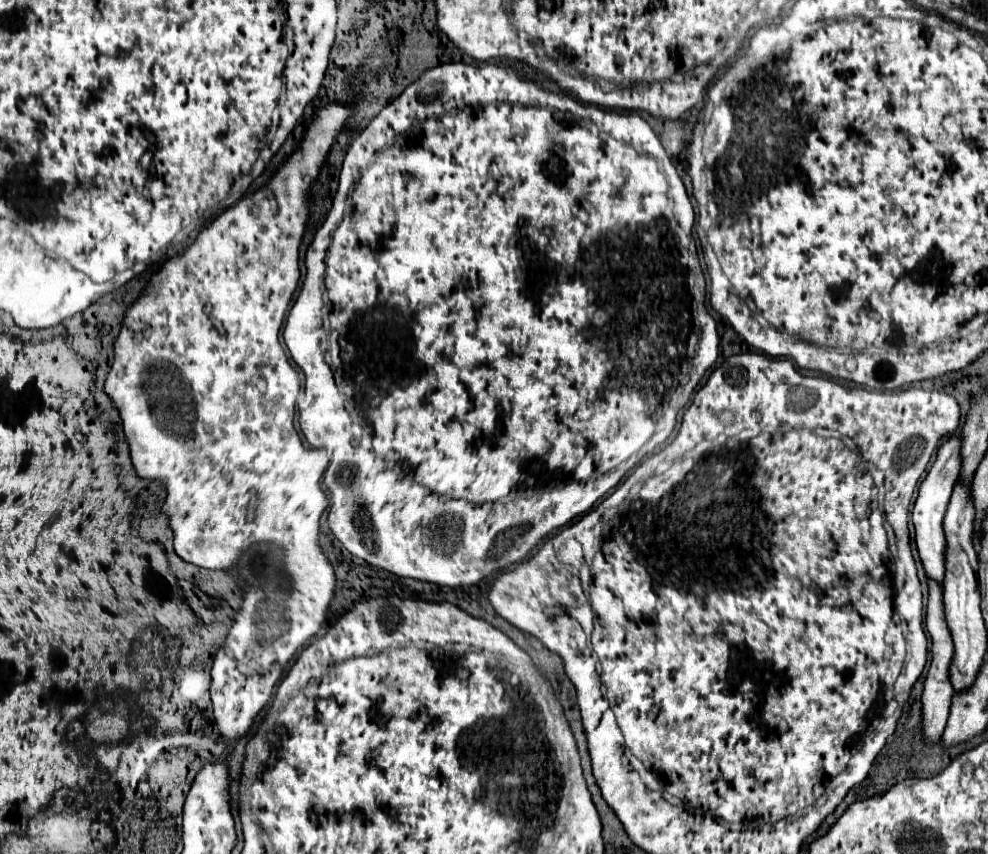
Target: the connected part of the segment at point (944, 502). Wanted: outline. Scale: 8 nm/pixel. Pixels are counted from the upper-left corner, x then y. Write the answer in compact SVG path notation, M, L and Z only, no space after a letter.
M960 434L950 436L938 450L936 462L932 464L930 472L926 474L926 478L920 484L916 502L914 502L914 510L912 510L912 522L914 522L914 530L916 530L916 548L920 554L920 560L924 564L926 574L942 584L944 578L944 550L946 550L946 540L944 540L944 530L942 530L942 518L952 494L952 486L958 480L958 472L960 472Z

